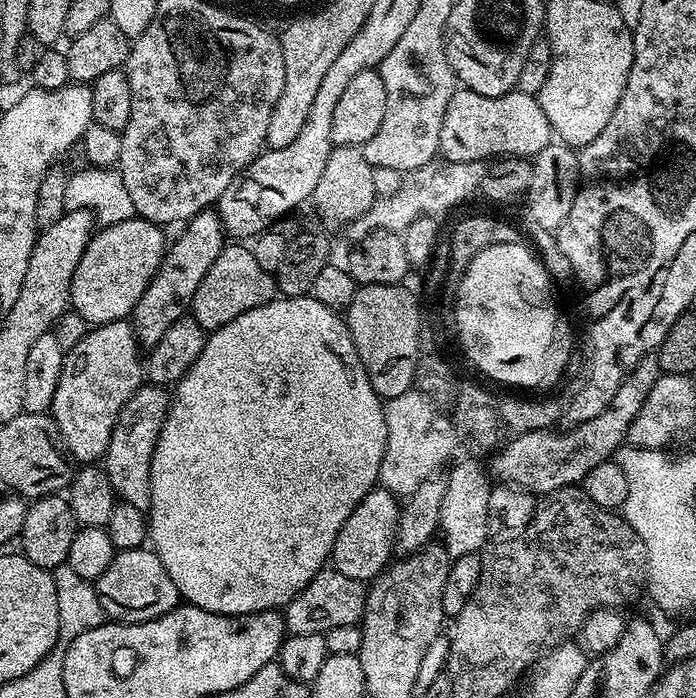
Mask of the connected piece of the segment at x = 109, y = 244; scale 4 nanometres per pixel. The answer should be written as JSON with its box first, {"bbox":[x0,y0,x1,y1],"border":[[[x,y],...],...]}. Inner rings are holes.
{"bbox":[71,218,166,326],"border":[[[139,218],[105,224],[93,231],[78,270],[74,270],[71,311],[78,313],[89,326],[128,320],[162,262],[166,251],[164,232],[161,225]]]}

